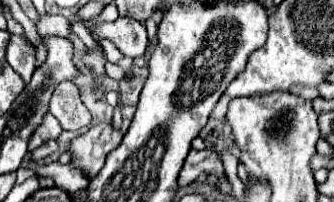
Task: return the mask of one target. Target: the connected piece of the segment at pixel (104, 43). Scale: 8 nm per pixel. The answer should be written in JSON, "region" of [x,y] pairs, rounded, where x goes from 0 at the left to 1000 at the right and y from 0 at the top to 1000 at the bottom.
{"region":[[[305,193],[296,213],[308,233],[320,292],[338,317],[353,317],[368,272],[347,228],[320,193]]]}

